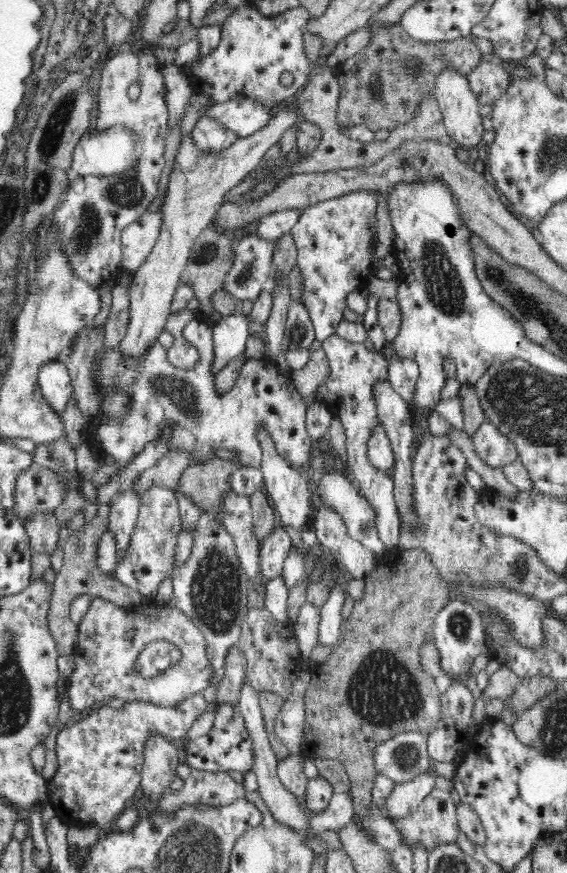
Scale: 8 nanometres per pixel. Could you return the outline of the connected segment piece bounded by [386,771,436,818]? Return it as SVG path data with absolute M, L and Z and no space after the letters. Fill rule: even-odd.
M432 771L420 774L410 782L394 784L394 790L386 798L388 817L408 816L415 812L422 800L435 788L435 775Z

